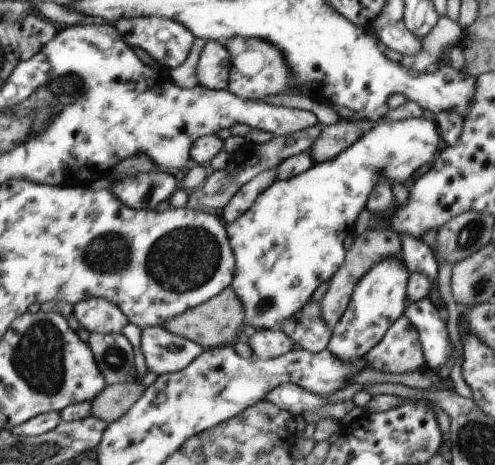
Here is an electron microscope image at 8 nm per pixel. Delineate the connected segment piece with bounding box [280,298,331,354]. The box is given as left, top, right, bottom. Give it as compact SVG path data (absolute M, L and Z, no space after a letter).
M310 298L294 318L282 320L280 329L292 338L295 350L317 354L328 347L331 329L321 318L320 306L321 301Z

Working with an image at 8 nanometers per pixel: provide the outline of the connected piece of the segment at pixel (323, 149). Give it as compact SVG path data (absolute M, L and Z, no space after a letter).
M361 118L354 119L353 122L348 122L348 119L340 120L336 124L322 128L320 136L316 138L316 142L309 150L312 160L315 164L335 160L338 154L344 152L348 146L352 146L364 134L370 132L374 125L374 122L368 122L368 120Z

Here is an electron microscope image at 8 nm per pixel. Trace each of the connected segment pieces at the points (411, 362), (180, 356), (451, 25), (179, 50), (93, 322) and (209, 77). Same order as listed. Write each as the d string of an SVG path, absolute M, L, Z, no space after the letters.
M404 315L390 326L380 343L365 358L368 367L390 374L415 372L425 366L418 332Z
M163 325L142 329L140 350L150 372L164 375L186 369L198 357L203 348L200 344L177 336Z
M442 16L421 41L421 50L414 55L403 55L402 64L406 69L416 72L433 72L439 60L446 57L448 50L460 45L462 37L463 28L458 22Z
M159 16L120 18L120 20L116 20L114 28L118 30L118 34L122 34L122 38L126 40L125 42L130 48L143 49L166 72L185 62L194 40L197 38L188 27L182 26L182 24L174 22L174 20L160 18Z
M84 298L74 305L72 314L78 319L80 327L90 333L122 333L129 324L129 318L120 307L102 298Z
M218 41L204 44L197 63L197 80L206 89L227 91L229 74L232 72L232 54Z

